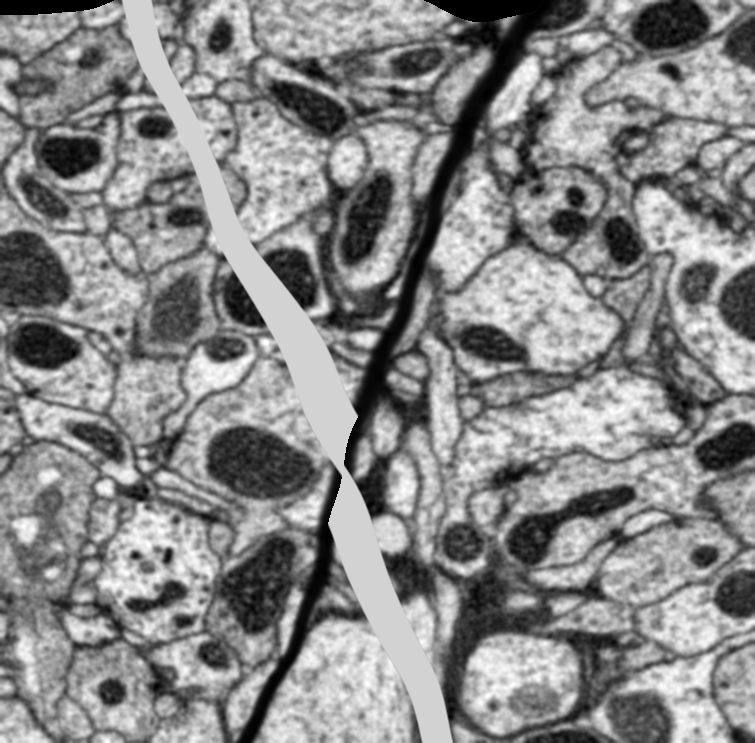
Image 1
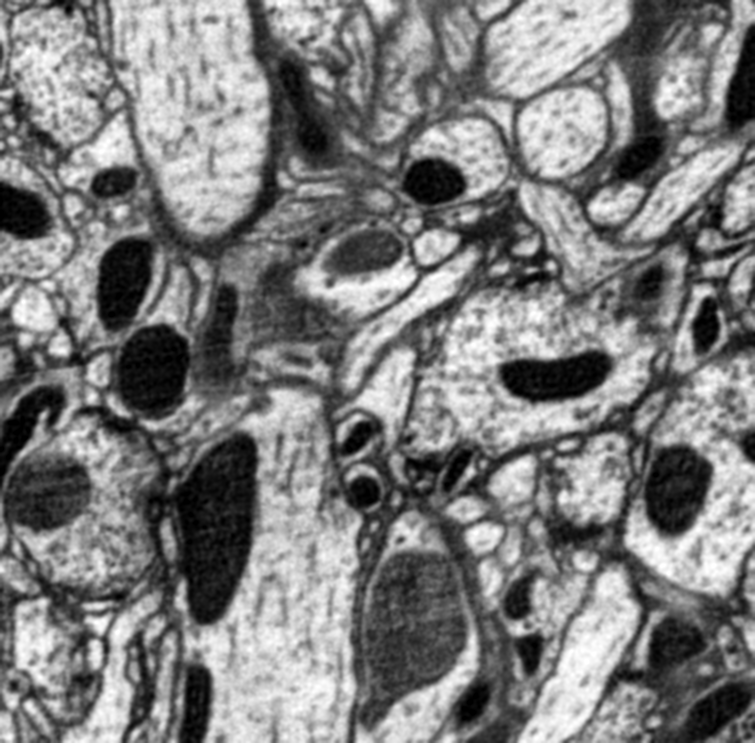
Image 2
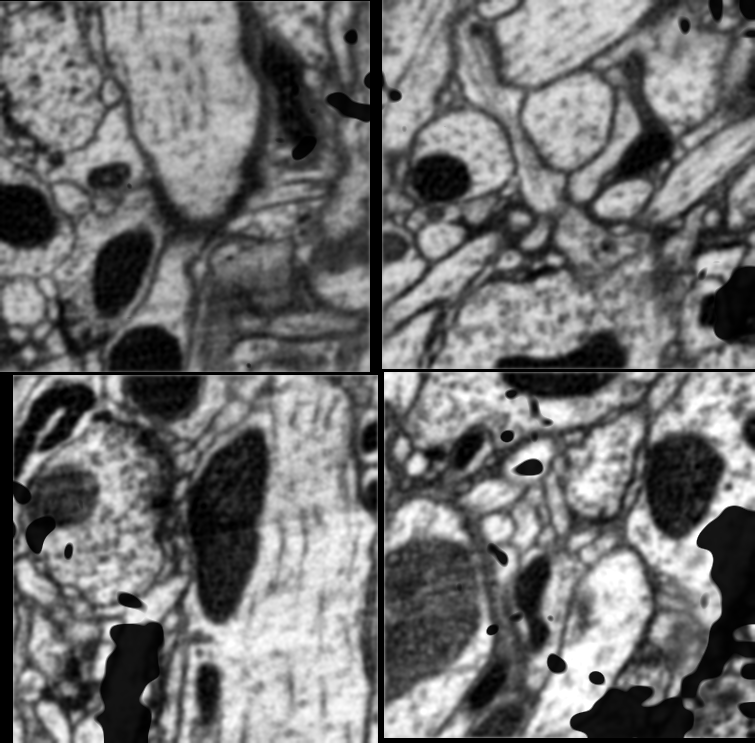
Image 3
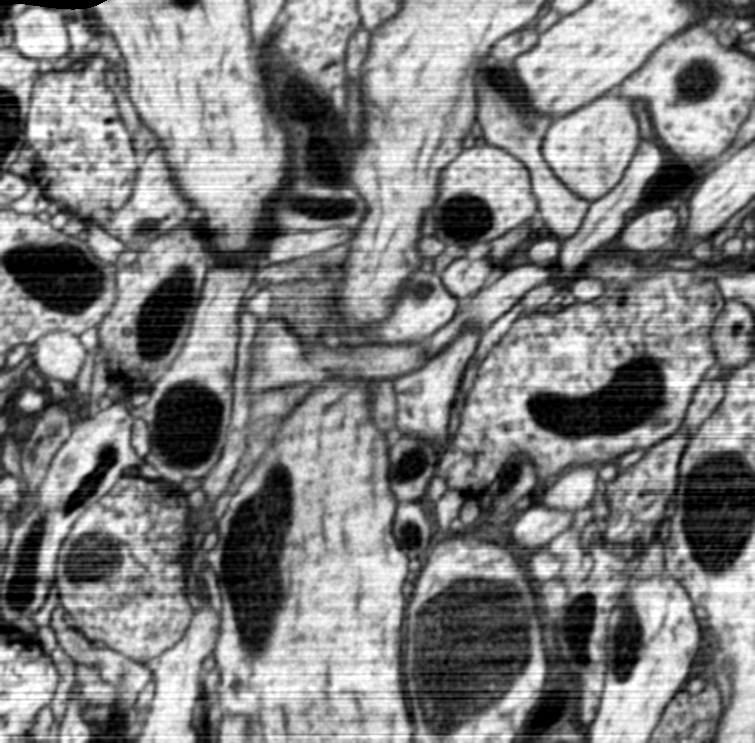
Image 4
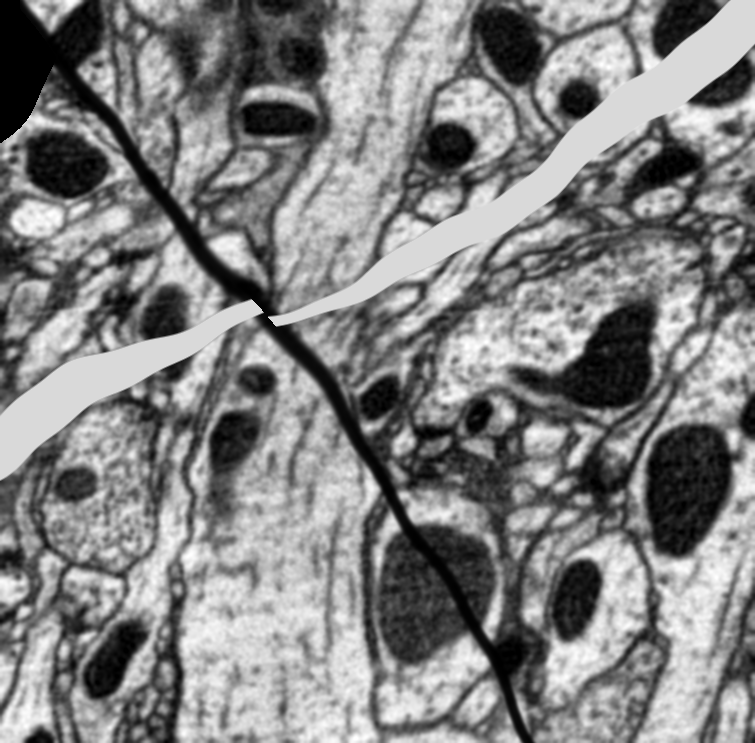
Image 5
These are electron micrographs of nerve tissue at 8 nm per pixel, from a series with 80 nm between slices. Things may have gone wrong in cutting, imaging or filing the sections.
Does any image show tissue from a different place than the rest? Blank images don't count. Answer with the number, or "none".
1

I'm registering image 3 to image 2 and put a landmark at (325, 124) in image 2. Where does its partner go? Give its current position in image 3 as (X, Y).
(317, 125)

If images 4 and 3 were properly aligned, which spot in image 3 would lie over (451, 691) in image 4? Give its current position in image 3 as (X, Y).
(405, 645)

